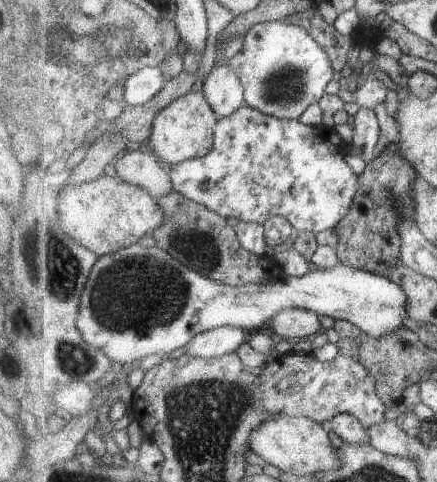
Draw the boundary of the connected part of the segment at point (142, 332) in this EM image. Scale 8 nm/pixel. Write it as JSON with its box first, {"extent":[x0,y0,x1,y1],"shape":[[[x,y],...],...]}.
{"extent":[78,244,407,364],"shape":[[[134,244],[99,257],[82,294],[80,315],[84,315],[84,319],[80,319],[78,329],[86,343],[108,355],[113,362],[124,364],[148,355],[159,355],[164,359],[168,353],[190,343],[196,335],[224,325],[240,327],[249,334],[265,330],[277,313],[292,308],[308,309],[334,320],[350,321],[366,335],[380,339],[403,326],[402,319],[407,317],[407,292],[400,284],[391,281],[387,274],[376,274],[368,269],[341,264],[324,270],[311,267],[306,275],[300,277],[289,275],[278,281],[272,279],[266,283],[232,287],[184,267],[158,245],[150,248]]]}

